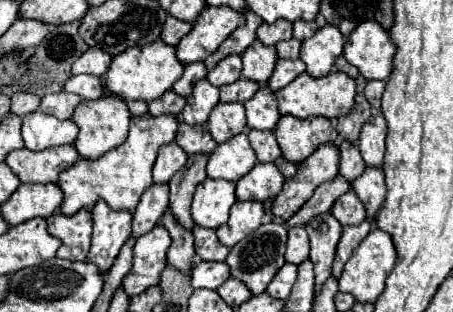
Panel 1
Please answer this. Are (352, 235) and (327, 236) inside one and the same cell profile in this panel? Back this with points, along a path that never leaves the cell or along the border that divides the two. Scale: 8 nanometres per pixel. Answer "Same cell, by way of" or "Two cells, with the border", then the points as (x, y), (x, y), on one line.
Two cells, with the border (332, 275), (331, 266), (333, 265), (333, 260), (336, 254), (338, 241), (341, 239), (343, 225)

